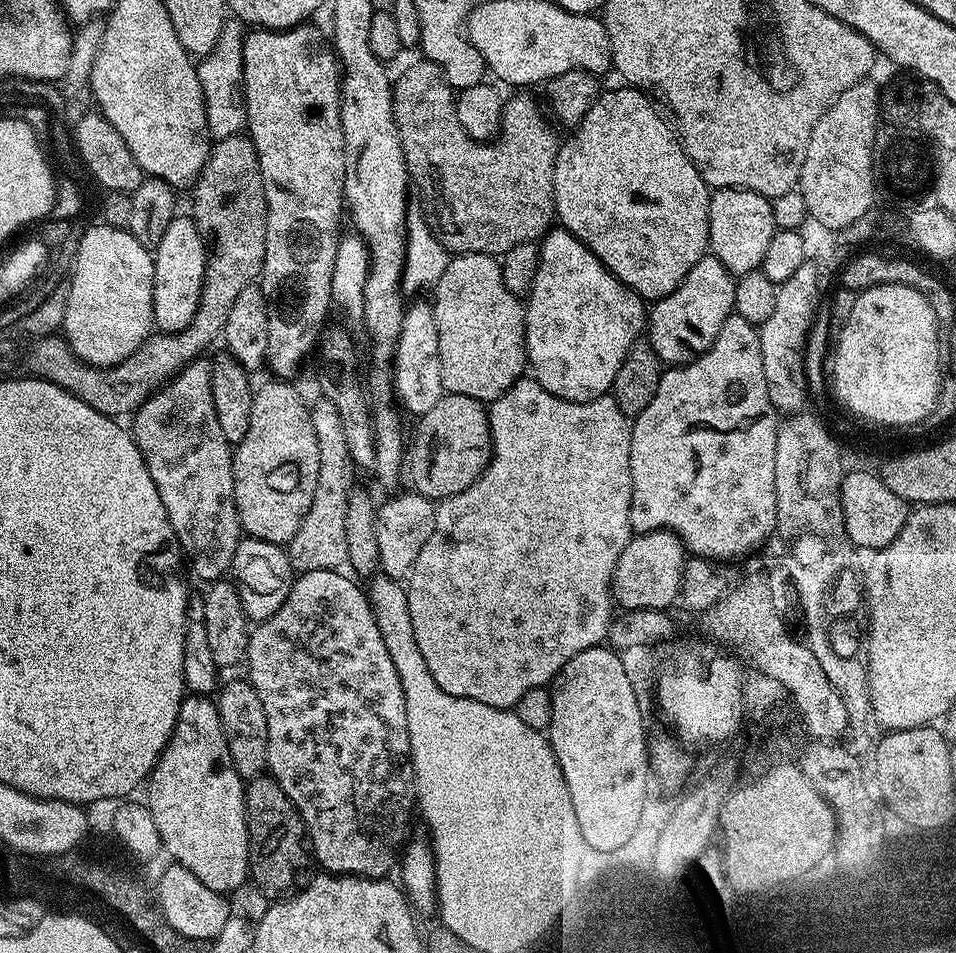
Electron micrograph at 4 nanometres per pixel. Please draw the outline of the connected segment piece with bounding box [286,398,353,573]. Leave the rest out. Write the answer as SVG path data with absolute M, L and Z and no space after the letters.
M320 398L315 405L311 405L312 421L314 422L314 435L318 438L318 490L314 490L314 502L302 518L302 526L298 534L289 540L286 545L288 561L292 563L297 573L309 572L310 570L326 570L327 568L339 569L347 561L346 554L346 510L348 509L348 468L353 467L352 459L346 450L346 433L342 430L342 417L338 414L334 402Z

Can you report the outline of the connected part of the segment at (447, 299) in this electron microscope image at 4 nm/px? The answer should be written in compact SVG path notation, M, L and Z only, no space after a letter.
M469 252L453 255L432 294L445 393L466 394L481 402L497 400L526 372L525 305L506 290L499 259Z

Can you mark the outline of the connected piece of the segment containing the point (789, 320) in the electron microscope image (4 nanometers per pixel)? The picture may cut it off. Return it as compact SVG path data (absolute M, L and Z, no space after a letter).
M812 262L798 266L797 273L778 285L774 314L770 314L770 318L766 318L766 322L758 328L768 397L780 414L799 413L805 407L804 399L810 396L804 369L804 354L807 350L808 332L816 318L817 301L822 296L818 290L820 271L821 269L812 265Z

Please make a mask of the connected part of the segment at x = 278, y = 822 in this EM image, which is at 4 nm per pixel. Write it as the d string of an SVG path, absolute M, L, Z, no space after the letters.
M271 774L253 776L247 781L244 789L244 817L248 819L248 871L251 883L261 888L273 901L295 896L310 879L308 867L313 867L314 857L308 831L304 829L298 810Z

